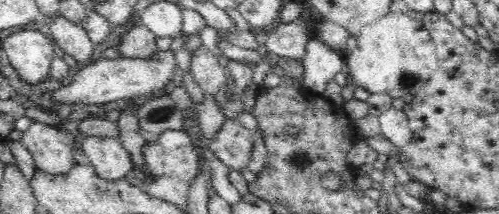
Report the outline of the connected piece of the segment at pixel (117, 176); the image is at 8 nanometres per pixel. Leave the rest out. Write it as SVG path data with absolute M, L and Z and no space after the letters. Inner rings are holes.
M86 136L82 149L103 181L119 181L134 172L131 155L118 138Z

